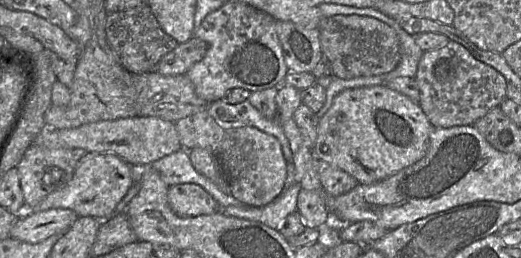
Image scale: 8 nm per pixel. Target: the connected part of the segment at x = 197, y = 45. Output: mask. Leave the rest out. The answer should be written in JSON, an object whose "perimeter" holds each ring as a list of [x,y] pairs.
{"perimeter":[[[193,36],[162,57],[155,71],[166,76],[186,74],[195,63],[204,58],[207,50],[207,42]]]}

